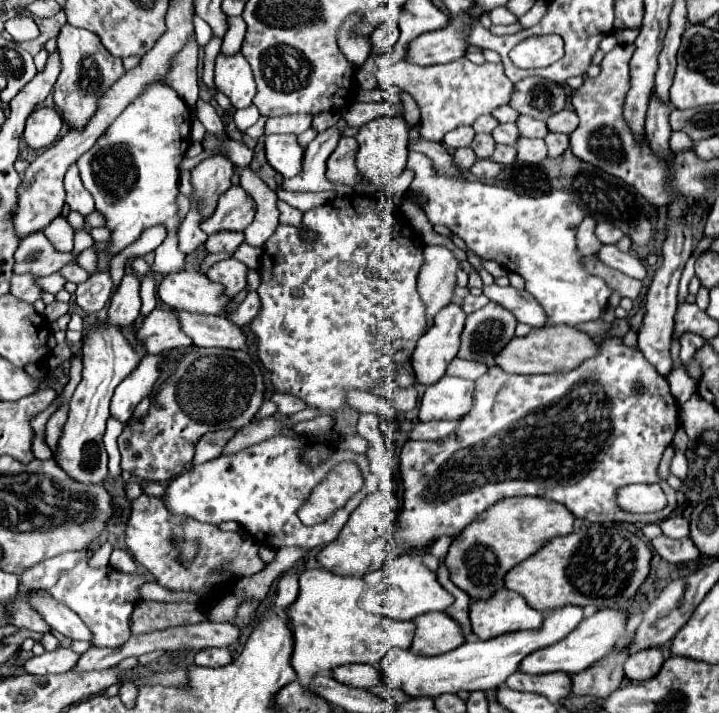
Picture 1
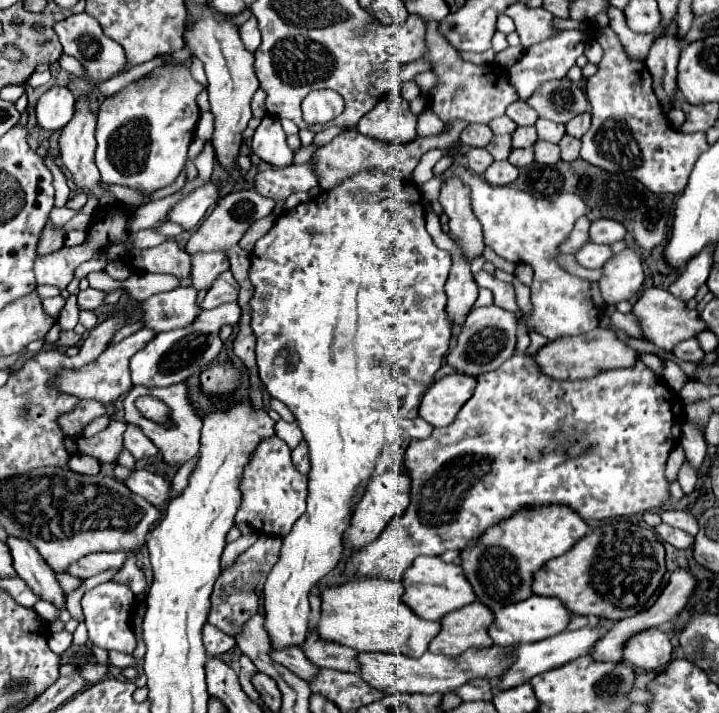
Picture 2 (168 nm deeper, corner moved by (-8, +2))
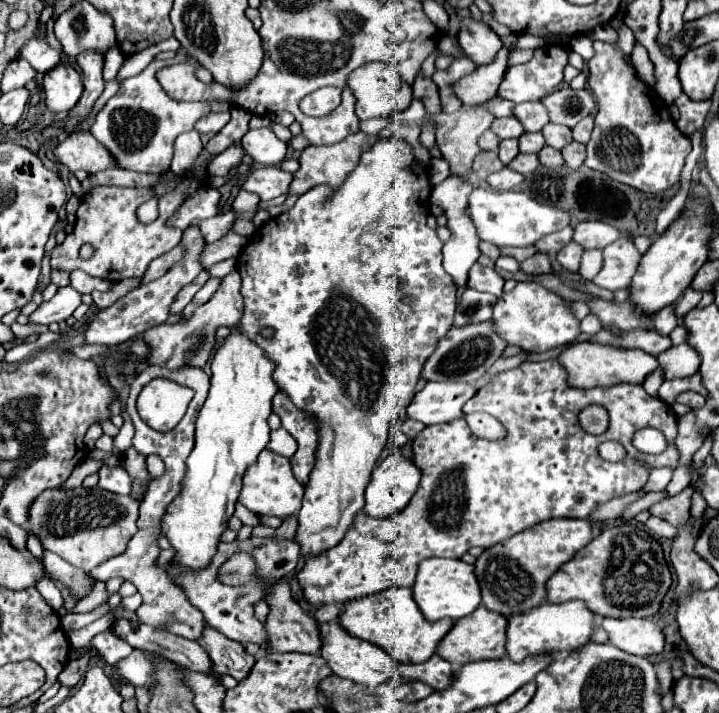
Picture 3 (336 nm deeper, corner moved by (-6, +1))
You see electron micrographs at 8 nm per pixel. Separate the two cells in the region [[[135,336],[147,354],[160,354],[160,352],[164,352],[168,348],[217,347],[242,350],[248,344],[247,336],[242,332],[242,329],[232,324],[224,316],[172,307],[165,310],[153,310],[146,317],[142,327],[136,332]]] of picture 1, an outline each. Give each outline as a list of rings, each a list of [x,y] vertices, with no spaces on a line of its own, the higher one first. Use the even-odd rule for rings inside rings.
[[[167,308],[180,323],[181,332],[192,339],[192,347],[217,347],[242,350],[247,347],[247,336],[242,329],[224,316],[198,313],[188,309]]]
[[[168,309],[153,310],[135,336],[147,354],[160,354],[168,348],[192,348],[193,345]]]

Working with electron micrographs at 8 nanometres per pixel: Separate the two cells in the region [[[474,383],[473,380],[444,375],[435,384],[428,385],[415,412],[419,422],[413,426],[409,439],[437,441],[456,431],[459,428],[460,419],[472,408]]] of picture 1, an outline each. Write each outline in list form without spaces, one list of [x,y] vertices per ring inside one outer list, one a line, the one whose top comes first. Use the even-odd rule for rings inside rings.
[[[445,376],[428,385],[416,415],[421,422],[460,421],[473,404],[473,380]]]
[[[430,421],[421,422],[413,426],[409,439],[423,441],[437,441],[446,438],[459,428],[459,421]]]

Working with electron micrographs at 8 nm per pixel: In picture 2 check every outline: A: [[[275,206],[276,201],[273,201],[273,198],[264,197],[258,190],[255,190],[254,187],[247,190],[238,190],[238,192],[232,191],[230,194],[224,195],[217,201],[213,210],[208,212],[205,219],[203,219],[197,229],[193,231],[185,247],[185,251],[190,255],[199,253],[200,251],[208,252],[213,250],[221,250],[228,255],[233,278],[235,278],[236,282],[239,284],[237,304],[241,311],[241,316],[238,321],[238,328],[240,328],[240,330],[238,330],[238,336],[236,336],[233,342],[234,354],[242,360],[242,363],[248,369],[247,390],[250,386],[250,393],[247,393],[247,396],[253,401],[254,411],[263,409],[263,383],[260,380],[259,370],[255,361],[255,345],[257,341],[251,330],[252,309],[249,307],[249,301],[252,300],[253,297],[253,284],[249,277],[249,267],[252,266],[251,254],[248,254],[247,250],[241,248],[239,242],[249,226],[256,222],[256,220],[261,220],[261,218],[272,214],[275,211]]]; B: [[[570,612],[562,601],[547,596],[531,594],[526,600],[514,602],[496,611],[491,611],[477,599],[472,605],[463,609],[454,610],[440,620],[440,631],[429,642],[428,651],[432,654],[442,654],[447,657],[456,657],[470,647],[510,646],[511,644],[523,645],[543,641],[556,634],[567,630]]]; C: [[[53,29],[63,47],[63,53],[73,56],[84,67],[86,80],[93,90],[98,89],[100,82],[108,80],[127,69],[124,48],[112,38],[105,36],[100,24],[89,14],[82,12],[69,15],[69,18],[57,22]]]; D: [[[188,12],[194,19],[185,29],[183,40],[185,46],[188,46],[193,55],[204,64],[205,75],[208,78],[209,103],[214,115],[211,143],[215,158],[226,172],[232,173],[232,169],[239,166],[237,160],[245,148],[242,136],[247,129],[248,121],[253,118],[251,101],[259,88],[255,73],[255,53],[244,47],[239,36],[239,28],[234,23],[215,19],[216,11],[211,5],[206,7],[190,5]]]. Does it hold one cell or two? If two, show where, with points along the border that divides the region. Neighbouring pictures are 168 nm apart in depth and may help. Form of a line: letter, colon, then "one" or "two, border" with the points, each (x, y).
A: one
B: two, border (493, 611), (493, 619), (487, 628), (487, 633), (493, 644)
C: one
D: one

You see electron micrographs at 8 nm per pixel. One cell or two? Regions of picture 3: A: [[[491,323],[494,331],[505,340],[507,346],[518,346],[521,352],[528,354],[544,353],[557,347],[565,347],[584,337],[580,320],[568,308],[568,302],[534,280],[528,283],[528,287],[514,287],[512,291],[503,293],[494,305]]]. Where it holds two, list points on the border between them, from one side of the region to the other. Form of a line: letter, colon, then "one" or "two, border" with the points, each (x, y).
A: one

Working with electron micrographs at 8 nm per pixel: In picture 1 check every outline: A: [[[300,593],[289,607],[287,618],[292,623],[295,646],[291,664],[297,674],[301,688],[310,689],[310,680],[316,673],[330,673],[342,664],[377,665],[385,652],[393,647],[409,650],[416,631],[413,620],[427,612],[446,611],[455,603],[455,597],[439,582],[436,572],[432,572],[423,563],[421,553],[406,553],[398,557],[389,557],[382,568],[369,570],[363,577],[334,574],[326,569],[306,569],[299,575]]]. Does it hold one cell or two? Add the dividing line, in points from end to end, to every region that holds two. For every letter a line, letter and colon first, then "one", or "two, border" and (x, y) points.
A: two, border (362, 577), (362, 590), (358, 598), (358, 604), (364, 610), (395, 619), (412, 621)

